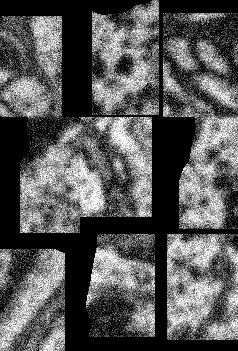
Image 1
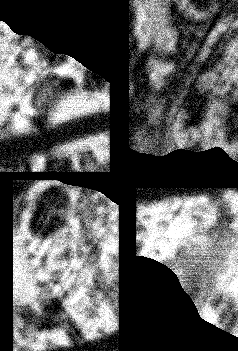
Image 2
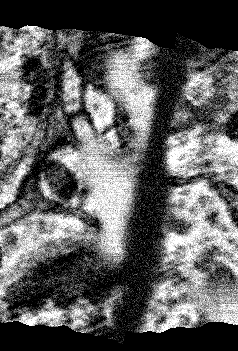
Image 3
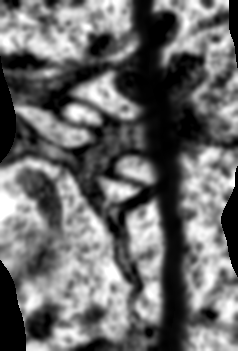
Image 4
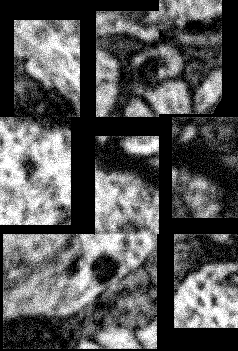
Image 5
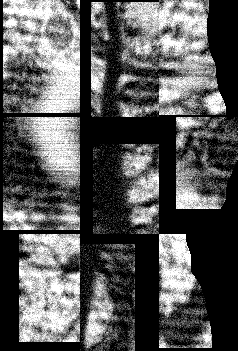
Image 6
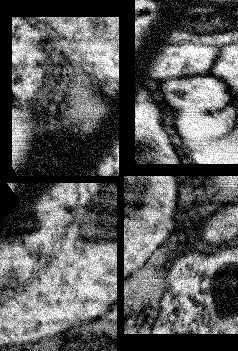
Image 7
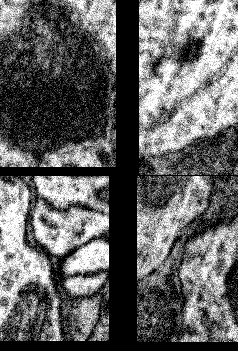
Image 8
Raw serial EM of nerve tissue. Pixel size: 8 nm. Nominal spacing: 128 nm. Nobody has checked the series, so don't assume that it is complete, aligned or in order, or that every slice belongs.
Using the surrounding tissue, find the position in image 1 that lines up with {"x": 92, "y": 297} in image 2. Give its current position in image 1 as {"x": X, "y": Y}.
{"x": 114, "y": 153}

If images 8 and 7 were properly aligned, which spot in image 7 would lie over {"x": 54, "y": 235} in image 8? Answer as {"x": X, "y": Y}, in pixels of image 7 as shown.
{"x": 173, "y": 58}

